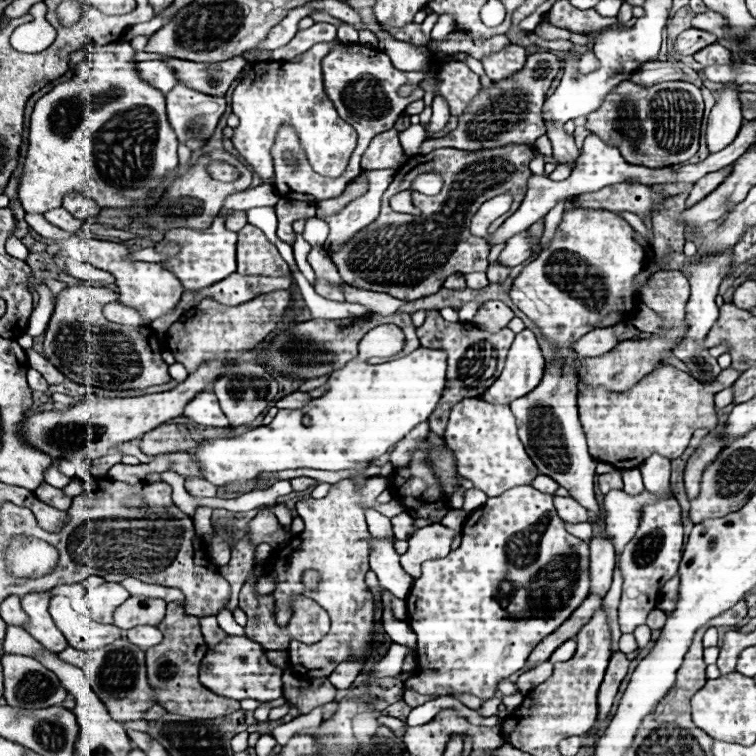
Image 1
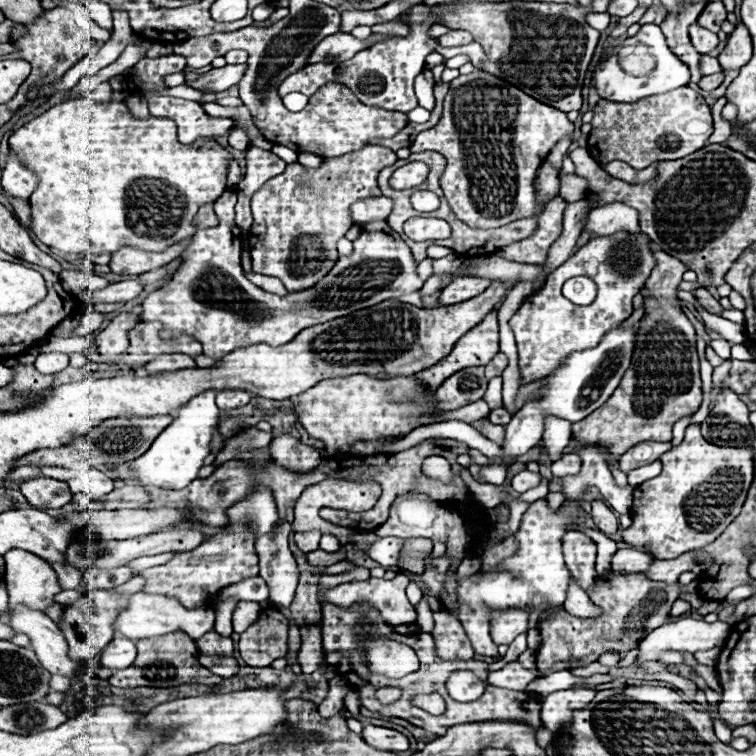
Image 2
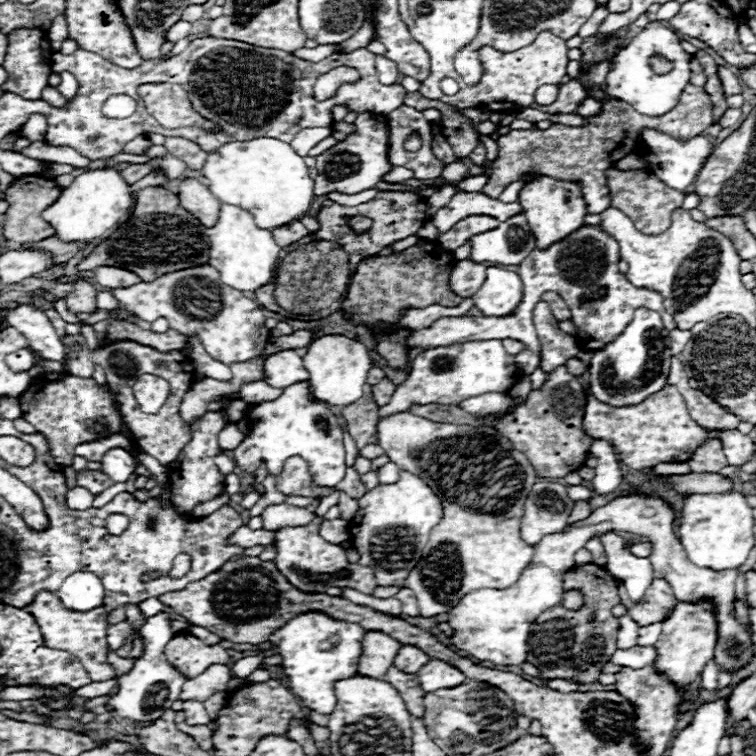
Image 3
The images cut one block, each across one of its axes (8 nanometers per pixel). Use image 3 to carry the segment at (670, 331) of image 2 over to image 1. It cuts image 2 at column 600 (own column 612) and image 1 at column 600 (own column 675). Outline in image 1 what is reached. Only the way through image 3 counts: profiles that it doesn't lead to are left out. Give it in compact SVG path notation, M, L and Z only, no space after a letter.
M662 364L636 386L624 392L596 388L592 394L586 390L588 386L578 382L578 412L584 434L588 438L590 456L620 470L638 468L654 452L666 454L666 458L678 458L686 450L694 430L716 428L718 416L714 412L712 396L718 390L734 384L741 373L729 367L722 370L718 378L710 382L710 386L702 386L698 380L678 370L676 366Z

